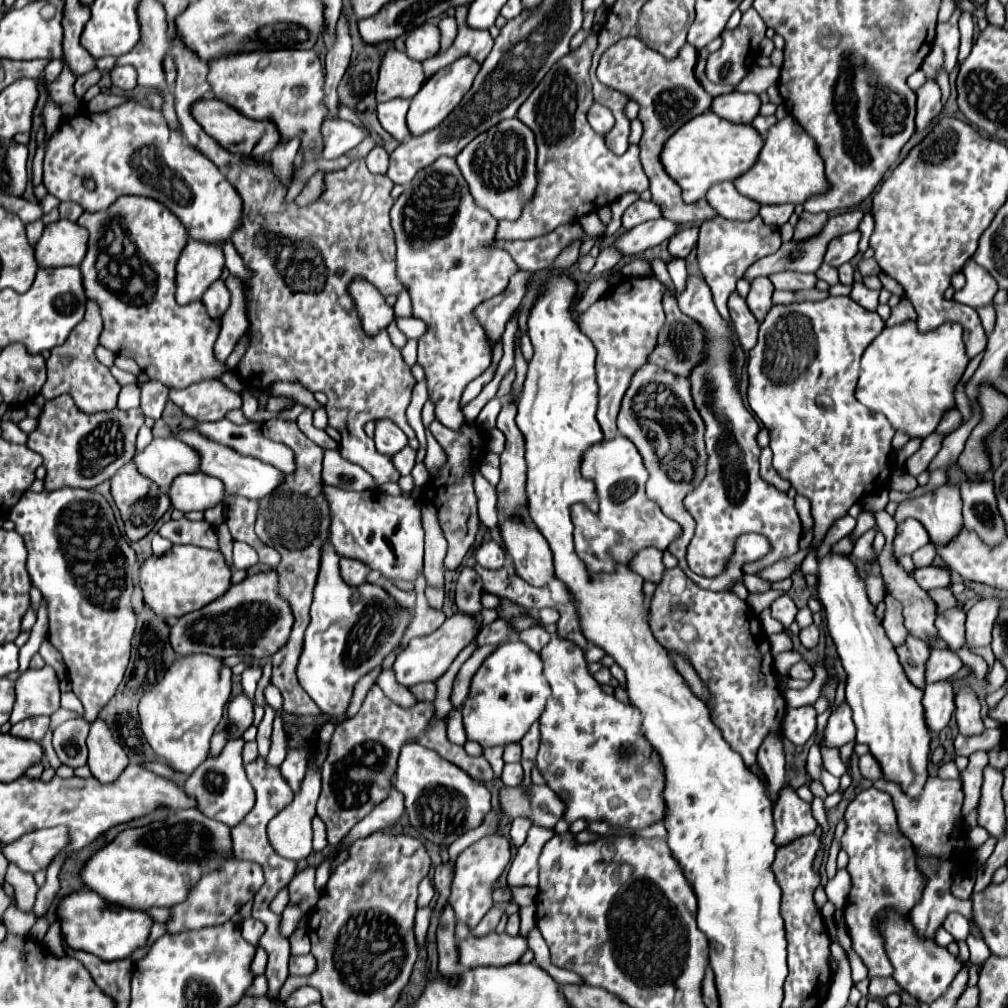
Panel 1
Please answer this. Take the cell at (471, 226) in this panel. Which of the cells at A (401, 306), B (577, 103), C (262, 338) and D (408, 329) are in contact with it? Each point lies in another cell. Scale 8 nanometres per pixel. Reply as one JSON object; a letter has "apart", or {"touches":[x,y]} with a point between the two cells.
{"A":{"touches":[410,300]},"B":{"touches":[496,230]},"C":{"touches":[395,246]},"D":{"touches":[423,322]}}

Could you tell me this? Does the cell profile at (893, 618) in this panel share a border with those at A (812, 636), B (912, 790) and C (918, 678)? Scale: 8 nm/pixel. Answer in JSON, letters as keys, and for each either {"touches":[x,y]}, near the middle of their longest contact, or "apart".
{"A":"apart","B":{"touches":[886,636]},"C":{"touches":[904,642]}}

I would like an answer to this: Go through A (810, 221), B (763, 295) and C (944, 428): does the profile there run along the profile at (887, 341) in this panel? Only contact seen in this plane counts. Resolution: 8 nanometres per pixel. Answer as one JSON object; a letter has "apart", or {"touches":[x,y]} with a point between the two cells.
{"A":"apart","B":"apart","C":{"touches":[941,417]}}

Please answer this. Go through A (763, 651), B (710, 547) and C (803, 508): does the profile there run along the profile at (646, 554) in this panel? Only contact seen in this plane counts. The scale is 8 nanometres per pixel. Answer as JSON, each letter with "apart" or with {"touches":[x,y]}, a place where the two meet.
{"A":{"touches":[661,577]},"B":"apart","C":"apart"}

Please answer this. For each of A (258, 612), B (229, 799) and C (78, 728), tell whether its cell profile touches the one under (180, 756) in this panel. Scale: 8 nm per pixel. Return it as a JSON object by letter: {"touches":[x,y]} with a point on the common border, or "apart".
{"A":{"touches":[201,652]},"B":{"touches":[197,767]},"C":"apart"}

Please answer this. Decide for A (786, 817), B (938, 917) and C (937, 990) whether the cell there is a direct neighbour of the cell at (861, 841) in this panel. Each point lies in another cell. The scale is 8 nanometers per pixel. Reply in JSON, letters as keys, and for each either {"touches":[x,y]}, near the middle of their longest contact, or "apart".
{"A":"apart","B":{"touches":[923,887]},"C":{"touches":[884,938]}}

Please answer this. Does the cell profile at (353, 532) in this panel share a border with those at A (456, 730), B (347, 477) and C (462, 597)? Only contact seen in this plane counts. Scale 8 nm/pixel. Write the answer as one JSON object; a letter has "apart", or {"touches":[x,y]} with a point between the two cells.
{"A":"apart","B":{"touches":[349,490]},"C":"apart"}

